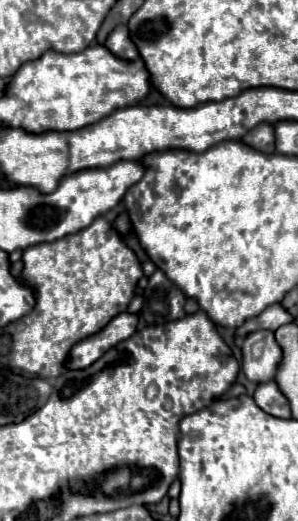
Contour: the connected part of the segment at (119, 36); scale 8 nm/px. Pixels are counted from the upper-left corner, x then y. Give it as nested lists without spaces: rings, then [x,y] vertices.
[[[116,26],[112,32],[110,32],[110,36],[108,36],[108,40],[106,40],[106,44],[104,44],[112,54],[116,54],[116,56],[120,56],[120,58],[126,58],[126,60],[136,60],[140,54],[138,54],[138,50],[136,50],[136,44],[130,40],[130,32],[128,32],[128,26]]]

